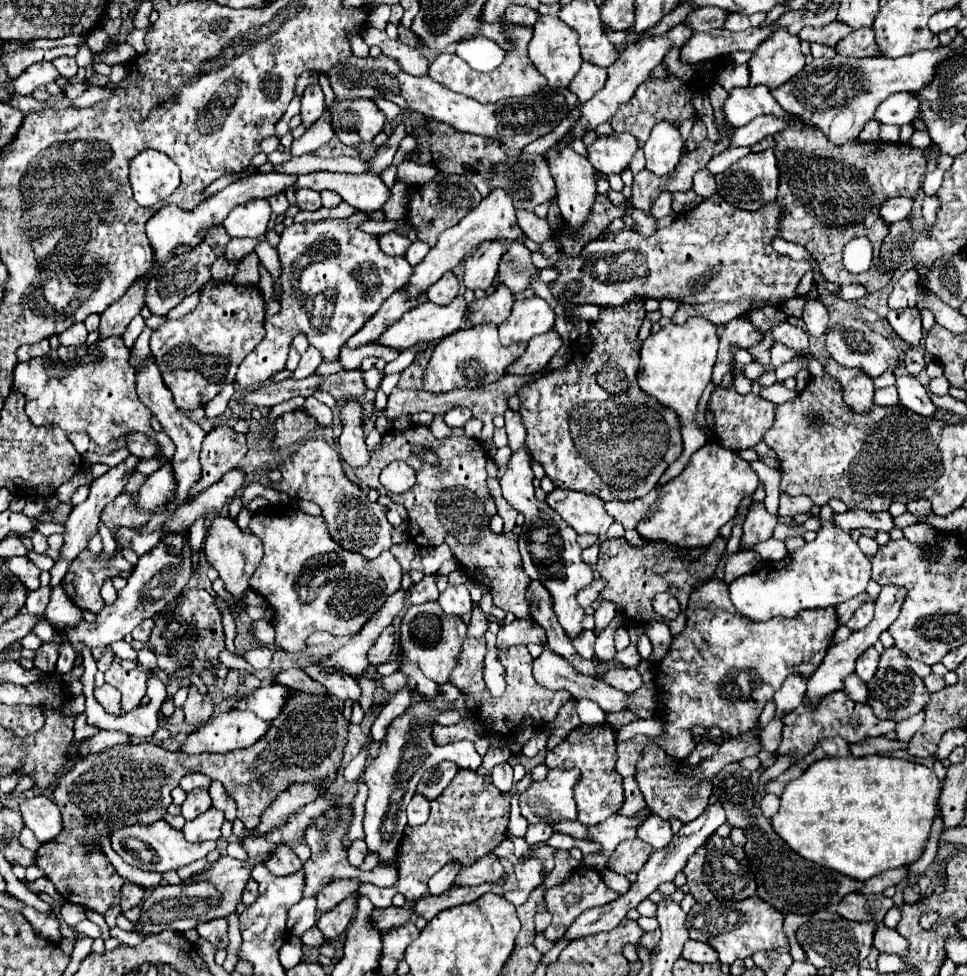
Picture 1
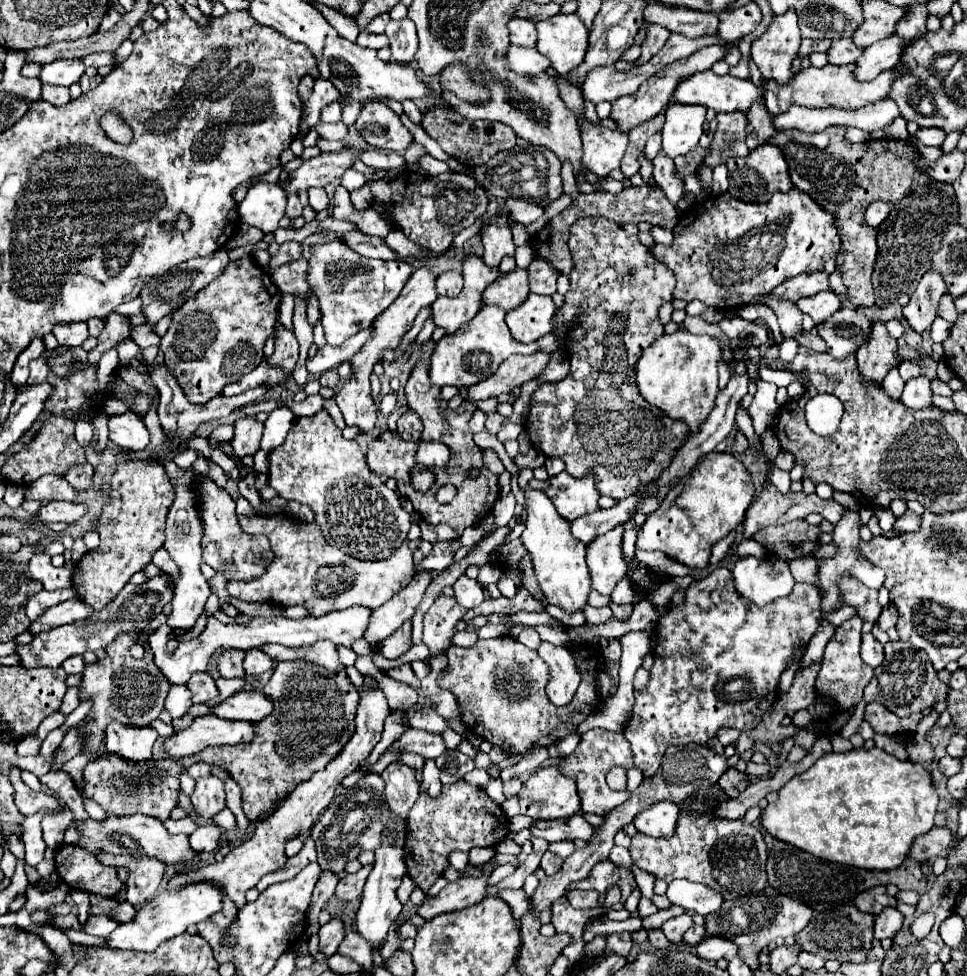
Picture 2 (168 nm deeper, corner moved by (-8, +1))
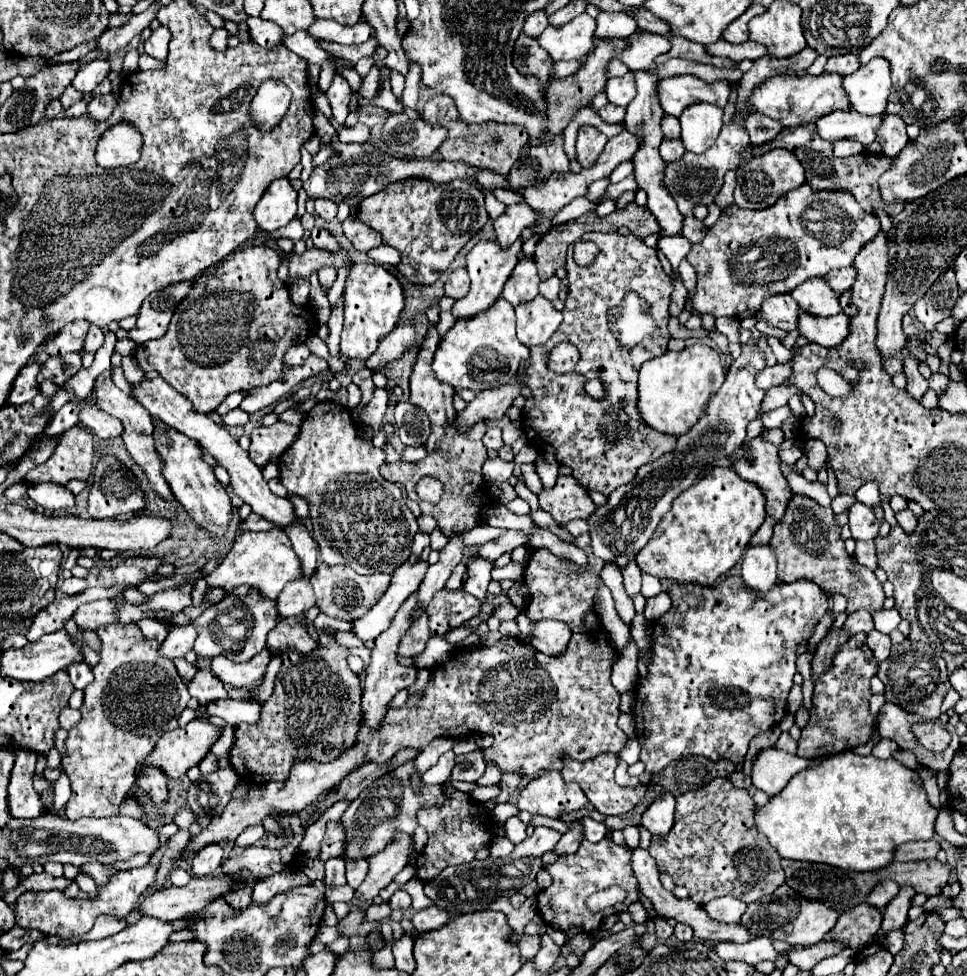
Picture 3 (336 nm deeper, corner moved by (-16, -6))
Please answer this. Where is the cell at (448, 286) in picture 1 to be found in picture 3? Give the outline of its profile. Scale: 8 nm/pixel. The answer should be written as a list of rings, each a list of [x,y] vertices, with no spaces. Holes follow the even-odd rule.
[[[464,267],[452,271],[448,275],[448,281],[444,283],[444,291],[446,291],[446,297],[452,297],[452,299],[462,299],[466,297],[466,293],[470,291],[470,277],[468,277],[468,271]]]

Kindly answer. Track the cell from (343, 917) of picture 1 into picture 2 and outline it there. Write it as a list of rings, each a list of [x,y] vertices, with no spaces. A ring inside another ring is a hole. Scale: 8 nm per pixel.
[[[332,918],[330,922],[326,922],[326,924],[320,928],[318,936],[320,936],[320,948],[318,948],[318,950],[320,950],[326,958],[330,958],[330,956],[338,950],[340,942],[344,940],[344,924],[342,924],[338,918]]]

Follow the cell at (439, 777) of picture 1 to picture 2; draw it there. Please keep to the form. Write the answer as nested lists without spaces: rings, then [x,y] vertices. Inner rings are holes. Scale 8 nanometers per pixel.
[[[458,750],[442,754],[436,760],[436,764],[440,768],[440,780],[442,780],[442,784],[454,784],[454,782],[462,780],[462,776],[466,772],[474,770],[474,760],[468,758],[466,754],[462,754],[462,752],[458,752]]]

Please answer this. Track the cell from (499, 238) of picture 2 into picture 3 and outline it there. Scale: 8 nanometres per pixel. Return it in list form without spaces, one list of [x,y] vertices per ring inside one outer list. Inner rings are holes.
[[[526,203],[518,205],[508,205],[506,211],[494,221],[494,231],[496,231],[496,243],[502,249],[508,249],[522,233],[524,227],[534,225],[536,215]]]

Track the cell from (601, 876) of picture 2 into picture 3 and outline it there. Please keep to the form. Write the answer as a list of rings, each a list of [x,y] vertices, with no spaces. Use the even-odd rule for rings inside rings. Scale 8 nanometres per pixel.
[[[610,837],[602,839],[600,843],[588,843],[584,839],[574,855],[558,857],[552,865],[548,865],[546,871],[552,877],[552,885],[538,893],[538,913],[540,913],[540,917],[548,925],[558,927],[564,933],[568,933],[570,929],[578,929],[582,933],[598,931],[602,919],[608,917],[608,911],[588,913],[588,907],[586,907],[588,893],[598,891],[598,889],[606,889],[606,887],[612,887],[612,885],[620,885],[620,887],[624,887],[628,891],[628,903],[624,903],[620,907],[622,911],[630,903],[640,901],[640,887],[638,887],[638,881],[636,881],[636,877],[632,873],[630,857],[632,857],[632,851],[616,845]]]

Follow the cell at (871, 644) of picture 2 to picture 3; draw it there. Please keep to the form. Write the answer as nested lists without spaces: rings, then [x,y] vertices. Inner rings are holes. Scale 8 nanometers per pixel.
[[[872,629],[872,631],[868,633],[868,647],[872,649],[876,663],[882,663],[882,661],[886,661],[886,659],[890,657],[890,647],[892,647],[892,643],[890,643],[890,637],[888,637],[888,635]]]

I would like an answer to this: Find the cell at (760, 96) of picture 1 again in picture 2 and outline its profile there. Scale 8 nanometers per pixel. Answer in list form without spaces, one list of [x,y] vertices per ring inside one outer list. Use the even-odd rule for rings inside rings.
[[[712,70],[696,72],[690,78],[684,78],[678,82],[674,90],[674,100],[678,104],[704,104],[716,112],[748,112],[754,100],[760,98],[760,88],[756,88],[750,80],[738,80],[734,76],[716,76]]]

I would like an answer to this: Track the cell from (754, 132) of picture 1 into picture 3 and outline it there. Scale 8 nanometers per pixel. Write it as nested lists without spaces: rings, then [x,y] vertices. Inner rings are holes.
[[[834,111],[816,119],[816,131],[822,139],[834,143],[840,139],[856,139],[868,145],[876,139],[876,131],[886,113],[862,115],[856,111]]]

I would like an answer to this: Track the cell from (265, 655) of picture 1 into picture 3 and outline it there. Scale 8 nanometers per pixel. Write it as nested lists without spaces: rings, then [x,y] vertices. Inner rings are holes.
[[[262,651],[248,663],[234,663],[226,657],[214,657],[210,669],[222,683],[234,687],[252,687],[256,681],[266,677],[268,663],[270,663],[270,653]]]

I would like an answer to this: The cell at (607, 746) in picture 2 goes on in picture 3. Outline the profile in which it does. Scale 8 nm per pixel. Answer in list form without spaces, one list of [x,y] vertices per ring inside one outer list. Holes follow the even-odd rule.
[[[602,753],[594,759],[588,759],[584,763],[578,763],[578,761],[572,761],[572,759],[566,759],[564,761],[564,769],[562,769],[562,777],[566,783],[578,783],[582,787],[582,791],[586,793],[588,801],[594,805],[594,809],[602,815],[622,815],[622,813],[628,813],[632,811],[642,799],[644,799],[644,793],[646,793],[646,787],[644,785],[636,785],[632,789],[624,789],[620,787],[616,781],[614,781],[614,769],[618,765],[620,757],[614,755],[614,753]]]

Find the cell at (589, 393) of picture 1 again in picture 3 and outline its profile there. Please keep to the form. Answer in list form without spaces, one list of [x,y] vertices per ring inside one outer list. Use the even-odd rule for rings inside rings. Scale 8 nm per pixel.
[[[584,233],[582,241],[592,241],[600,249],[596,261],[588,267],[580,267],[572,257],[572,245],[568,247],[568,283],[570,293],[566,297],[566,307],[562,311],[564,321],[556,329],[556,333],[544,343],[530,349],[530,359],[520,363],[520,373],[524,375],[526,387],[532,389],[532,397],[526,399],[522,409],[522,427],[528,437],[528,443],[540,453],[552,453],[558,463],[572,469],[576,481],[580,481],[590,491],[600,491],[602,495],[610,495],[620,485],[626,485],[634,479],[636,471],[642,465],[654,463],[662,455],[670,453],[676,445],[678,435],[666,435],[652,427],[648,427],[640,419],[638,411],[638,369],[644,361],[662,355],[668,349],[670,333],[668,333],[668,305],[674,285],[662,263],[658,259],[656,249],[650,249],[636,235],[620,235],[612,233]],[[570,341],[578,347],[580,359],[570,373],[554,373],[548,369],[550,351],[562,343]],[[588,379],[600,379],[604,385],[604,397],[594,399],[584,391],[584,383]]]

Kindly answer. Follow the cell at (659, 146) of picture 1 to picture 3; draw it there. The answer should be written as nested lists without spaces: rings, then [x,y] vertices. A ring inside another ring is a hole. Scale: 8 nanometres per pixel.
[[[690,105],[680,115],[682,133],[680,141],[684,143],[684,149],[690,153],[704,153],[718,137],[722,129],[722,109],[716,109],[716,105]]]

